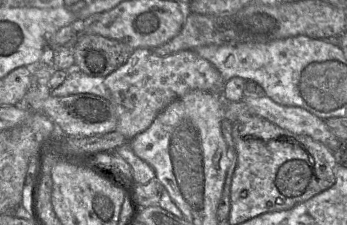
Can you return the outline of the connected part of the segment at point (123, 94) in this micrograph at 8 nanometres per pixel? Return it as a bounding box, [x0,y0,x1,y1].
[104,48,225,140]

